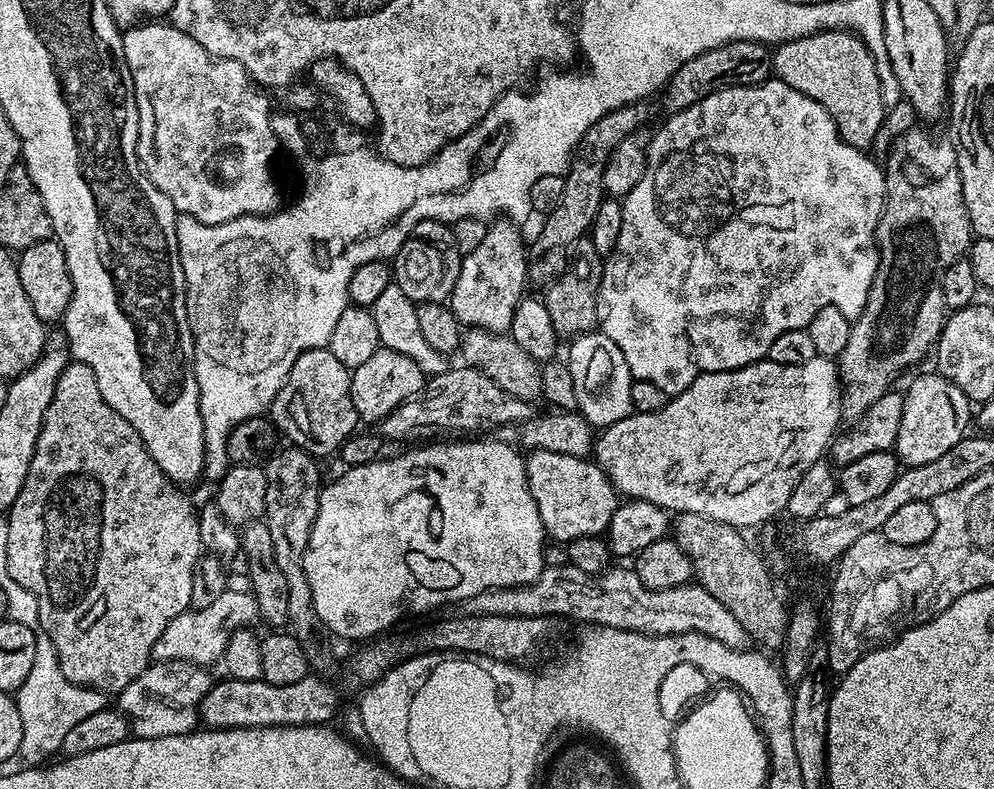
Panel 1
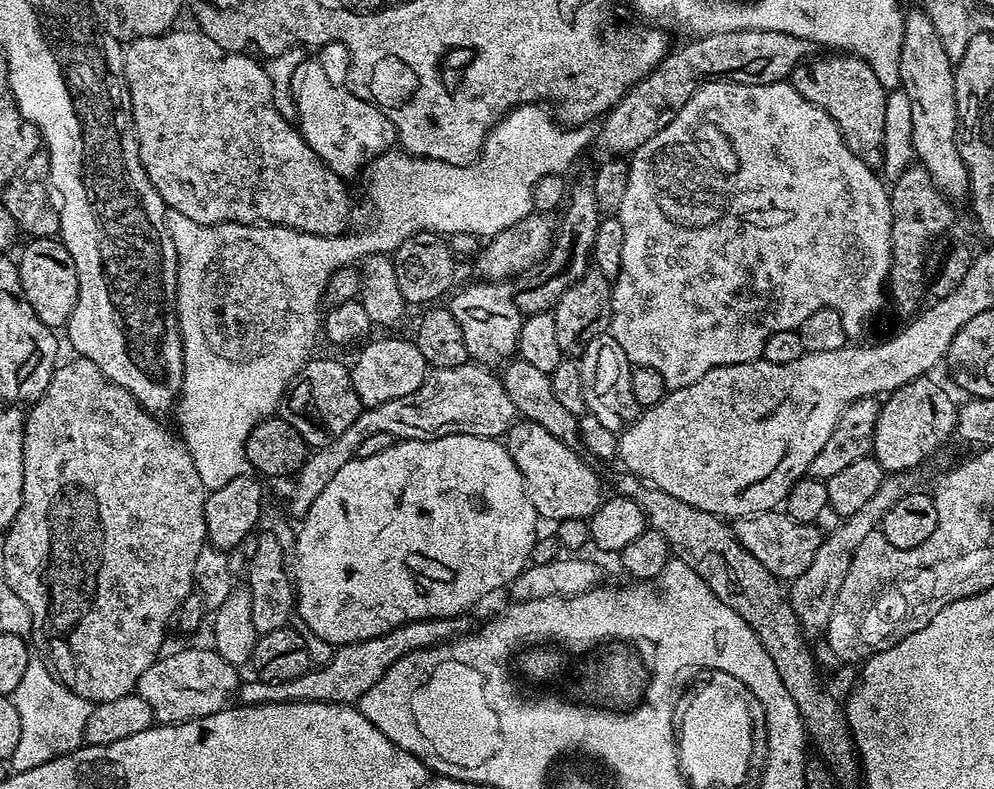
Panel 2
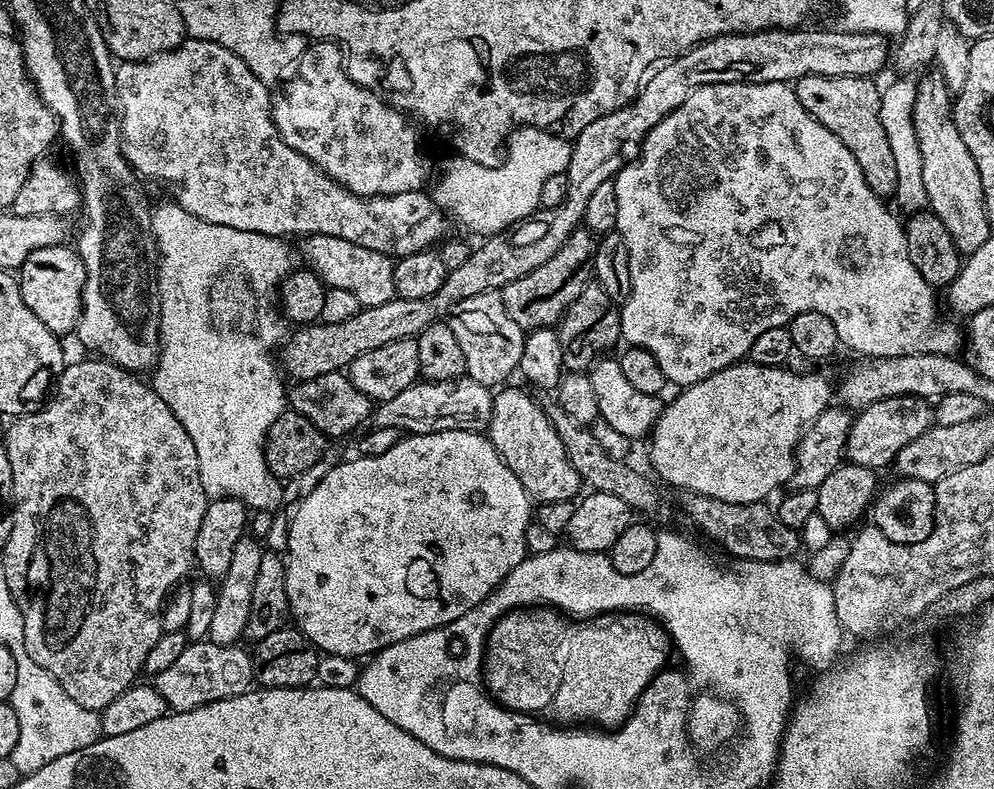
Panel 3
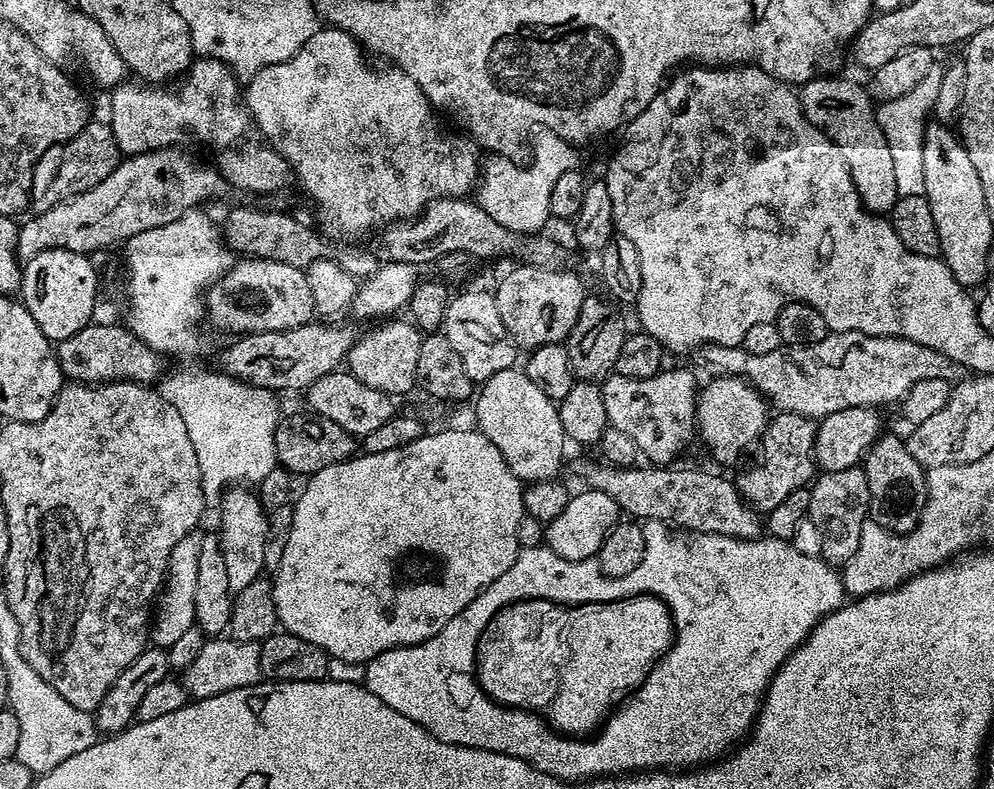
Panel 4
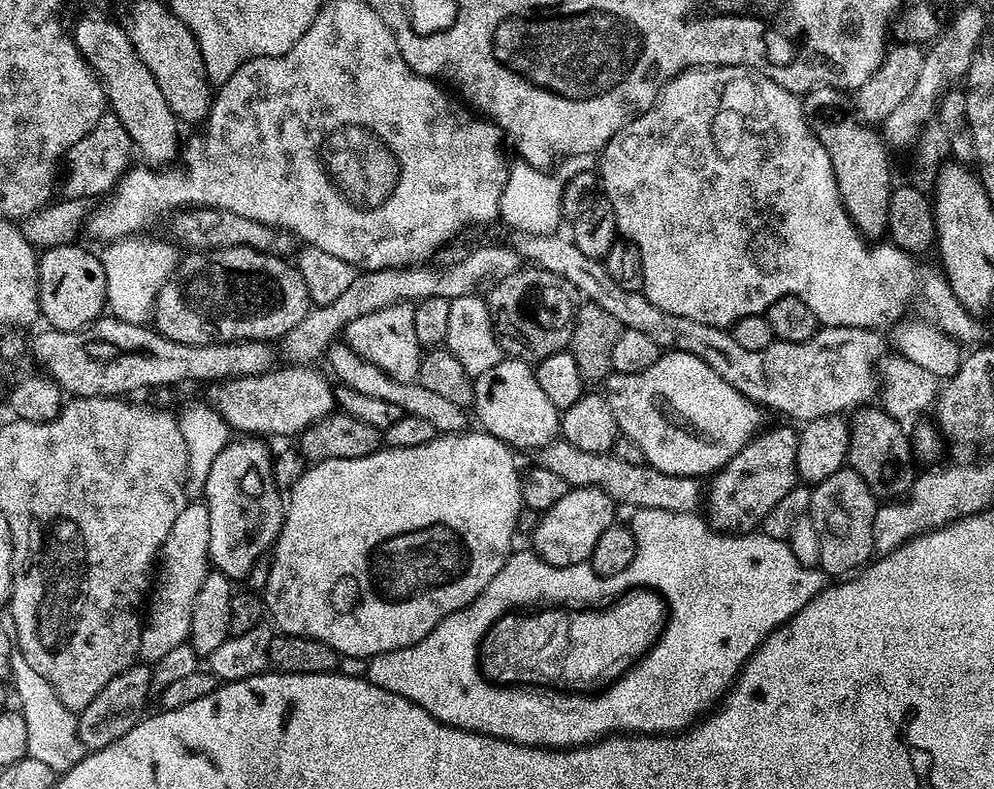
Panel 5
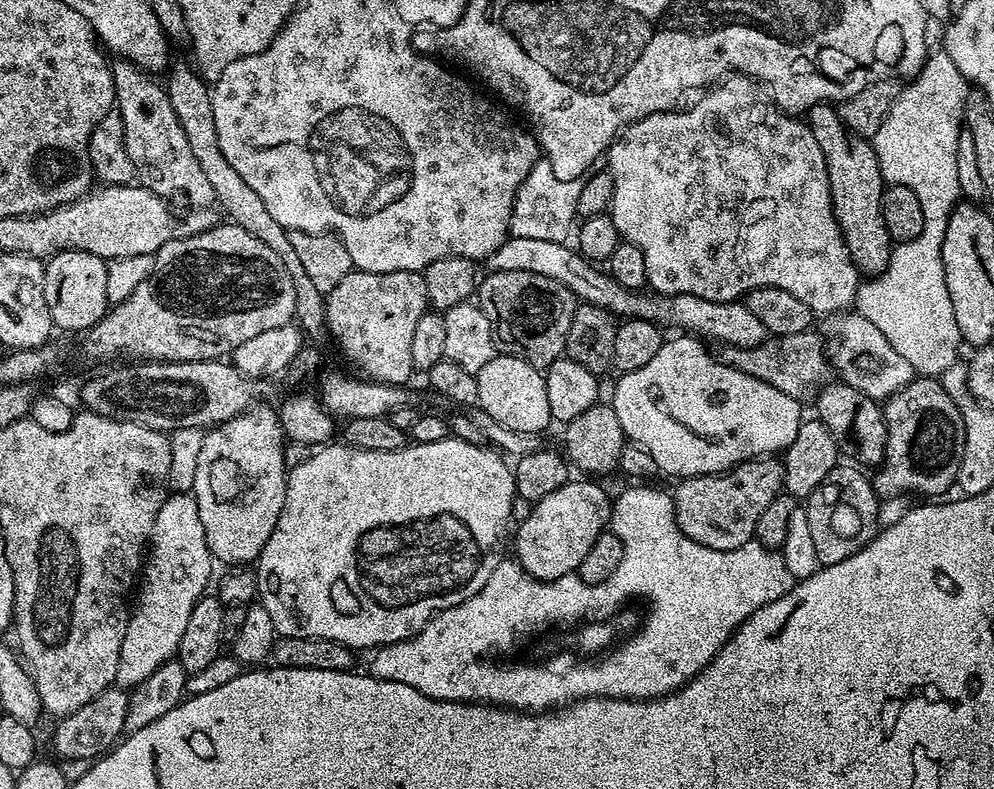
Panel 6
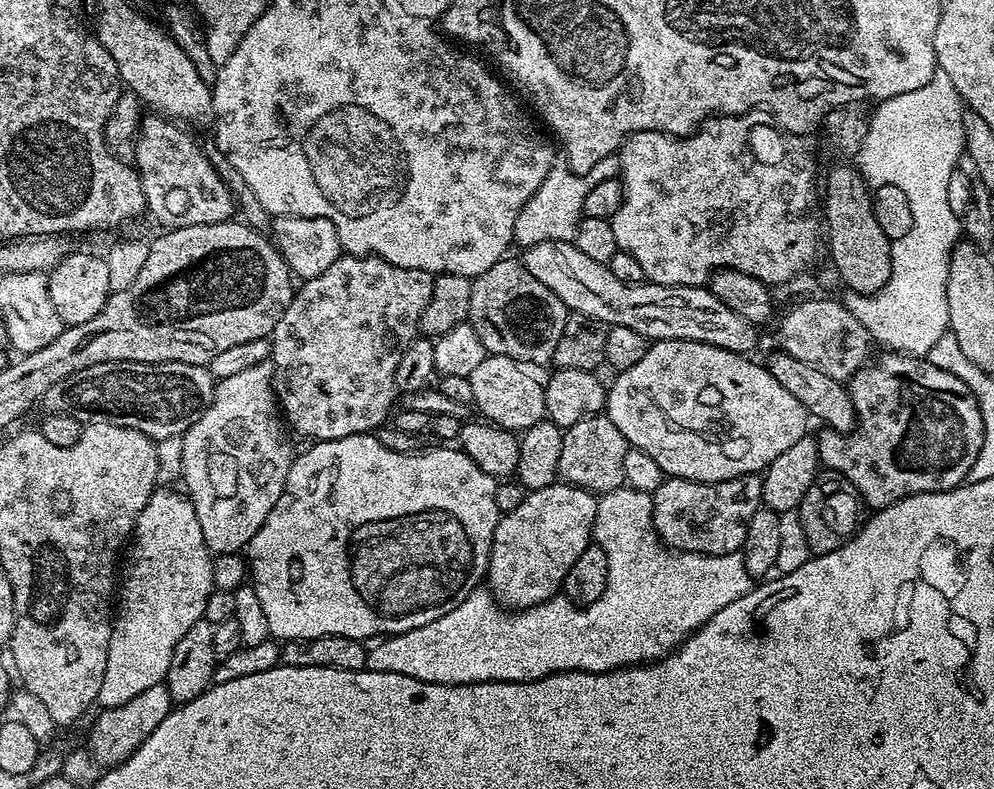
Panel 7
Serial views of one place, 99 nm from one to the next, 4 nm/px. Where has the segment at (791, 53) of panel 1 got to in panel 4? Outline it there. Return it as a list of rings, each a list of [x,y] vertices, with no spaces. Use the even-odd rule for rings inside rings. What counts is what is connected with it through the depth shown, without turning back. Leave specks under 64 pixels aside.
[[[836,78],[809,80],[799,89],[802,110],[810,123],[842,150],[842,158],[846,158],[850,178],[864,207],[873,214],[891,213],[900,194],[894,180],[893,156],[876,121],[877,105],[872,93],[863,83],[860,85],[852,80],[832,79]]]

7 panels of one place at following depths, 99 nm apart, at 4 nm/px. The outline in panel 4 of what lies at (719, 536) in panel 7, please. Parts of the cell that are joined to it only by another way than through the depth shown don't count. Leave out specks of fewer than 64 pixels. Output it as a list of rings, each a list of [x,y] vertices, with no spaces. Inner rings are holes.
[[[777,411],[775,415],[769,419],[768,426],[765,428],[764,433],[761,434],[758,447],[755,449],[755,452],[757,451],[756,461],[754,461],[740,477],[735,477],[734,480],[736,488],[740,491],[740,495],[743,496],[757,512],[766,514],[770,510],[774,510],[774,506],[782,503],[788,495],[794,494],[794,490],[805,487],[805,485],[813,479],[814,473],[817,471],[816,461],[812,459],[816,425],[817,421],[813,419],[813,417],[794,414],[793,412]]]

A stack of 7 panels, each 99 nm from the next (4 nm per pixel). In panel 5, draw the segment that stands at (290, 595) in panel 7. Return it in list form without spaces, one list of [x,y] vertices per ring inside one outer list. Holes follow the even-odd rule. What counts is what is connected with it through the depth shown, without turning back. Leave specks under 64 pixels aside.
[[[483,430],[465,431],[463,434],[440,434],[426,446],[413,448],[381,447],[379,452],[362,458],[329,458],[315,461],[292,485],[286,496],[284,521],[271,549],[269,577],[262,591],[262,599],[271,623],[281,633],[289,636],[309,636],[318,642],[326,642],[341,657],[364,656],[371,658],[390,650],[402,650],[422,642],[442,618],[462,610],[492,581],[494,574],[502,570],[514,551],[512,539],[517,539],[516,523],[522,507],[520,499],[521,469],[516,469],[513,449],[497,436],[489,436]]]

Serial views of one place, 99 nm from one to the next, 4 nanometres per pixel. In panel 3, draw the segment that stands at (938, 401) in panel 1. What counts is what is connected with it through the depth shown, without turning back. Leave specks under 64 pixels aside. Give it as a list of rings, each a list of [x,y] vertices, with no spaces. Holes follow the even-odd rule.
[[[884,396],[878,402],[867,404],[855,413],[848,435],[847,459],[853,464],[873,470],[881,470],[887,464],[889,467],[902,446],[914,442],[918,434],[933,427],[933,424],[934,408],[925,397]]]

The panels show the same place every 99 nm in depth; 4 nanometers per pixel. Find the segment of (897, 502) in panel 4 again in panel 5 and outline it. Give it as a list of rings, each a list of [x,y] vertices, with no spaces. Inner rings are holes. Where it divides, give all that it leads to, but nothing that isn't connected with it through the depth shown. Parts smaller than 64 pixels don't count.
[[[861,406],[851,413],[847,467],[854,469],[872,487],[876,497],[907,497],[918,475],[917,469],[912,469],[914,453],[909,433],[904,433],[905,425],[886,414],[883,407],[872,407]]]

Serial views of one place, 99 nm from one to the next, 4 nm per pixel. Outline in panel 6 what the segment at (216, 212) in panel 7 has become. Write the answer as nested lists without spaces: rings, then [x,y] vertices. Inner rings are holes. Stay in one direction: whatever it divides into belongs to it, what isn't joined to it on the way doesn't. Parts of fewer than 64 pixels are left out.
[[[116,58],[111,65],[116,87],[115,107],[122,118],[126,154],[130,154],[130,162],[134,162],[139,183],[177,209],[209,207],[216,195],[210,190],[206,174],[202,174],[202,166],[198,166],[198,158],[190,151],[190,142],[186,142],[186,133],[174,115],[174,106],[170,106],[165,85],[129,60]]]

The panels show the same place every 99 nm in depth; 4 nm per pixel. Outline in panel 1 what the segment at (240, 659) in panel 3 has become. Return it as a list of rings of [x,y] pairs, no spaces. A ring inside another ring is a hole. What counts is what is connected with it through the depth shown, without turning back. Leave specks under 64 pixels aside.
[[[162,660],[149,664],[147,670],[130,682],[130,686],[118,693],[118,707],[128,720],[131,735],[136,738],[170,738],[197,731],[201,723],[199,706],[214,683],[214,677],[208,672],[211,671],[207,667],[181,660]]]

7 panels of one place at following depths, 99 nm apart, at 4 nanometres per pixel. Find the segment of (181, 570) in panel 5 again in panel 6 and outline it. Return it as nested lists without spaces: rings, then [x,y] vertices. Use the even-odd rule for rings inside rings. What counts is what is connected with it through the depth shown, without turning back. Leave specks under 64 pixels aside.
[[[187,492],[169,495],[162,502],[162,510],[158,510],[158,518],[152,527],[142,579],[130,608],[126,638],[122,638],[116,675],[119,687],[133,689],[175,657],[178,642],[182,642],[182,634],[186,631],[186,621],[200,597],[209,591],[212,564],[214,557],[202,530],[202,518],[198,518],[195,496]]]

